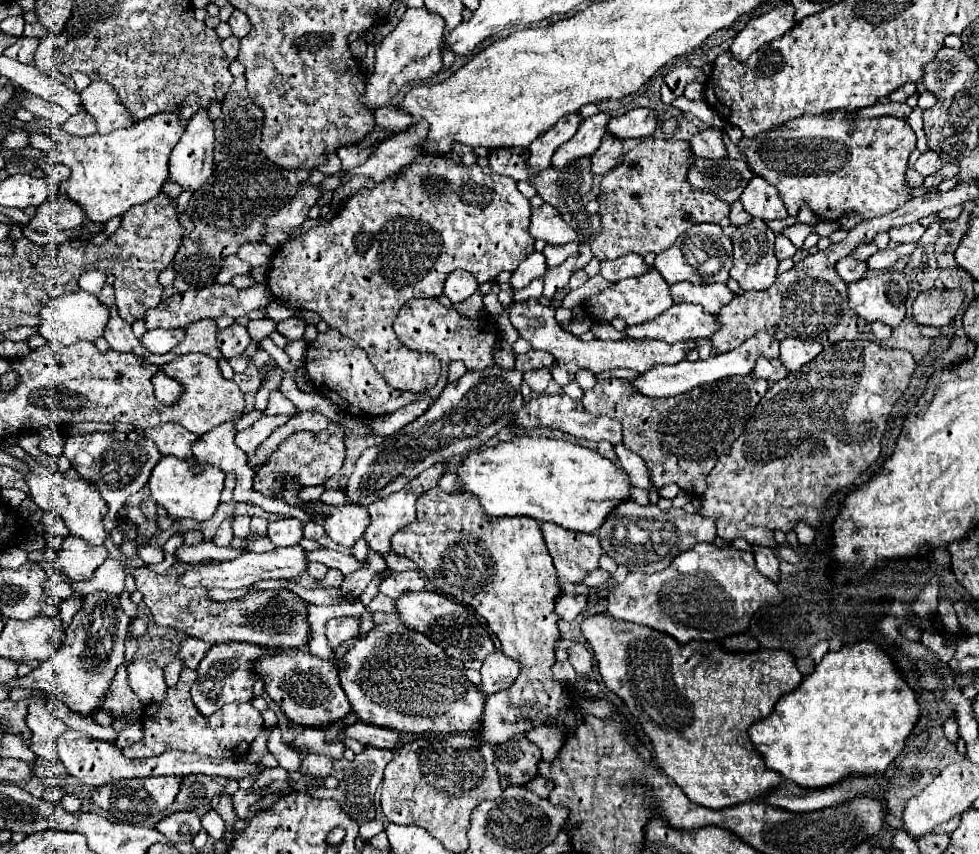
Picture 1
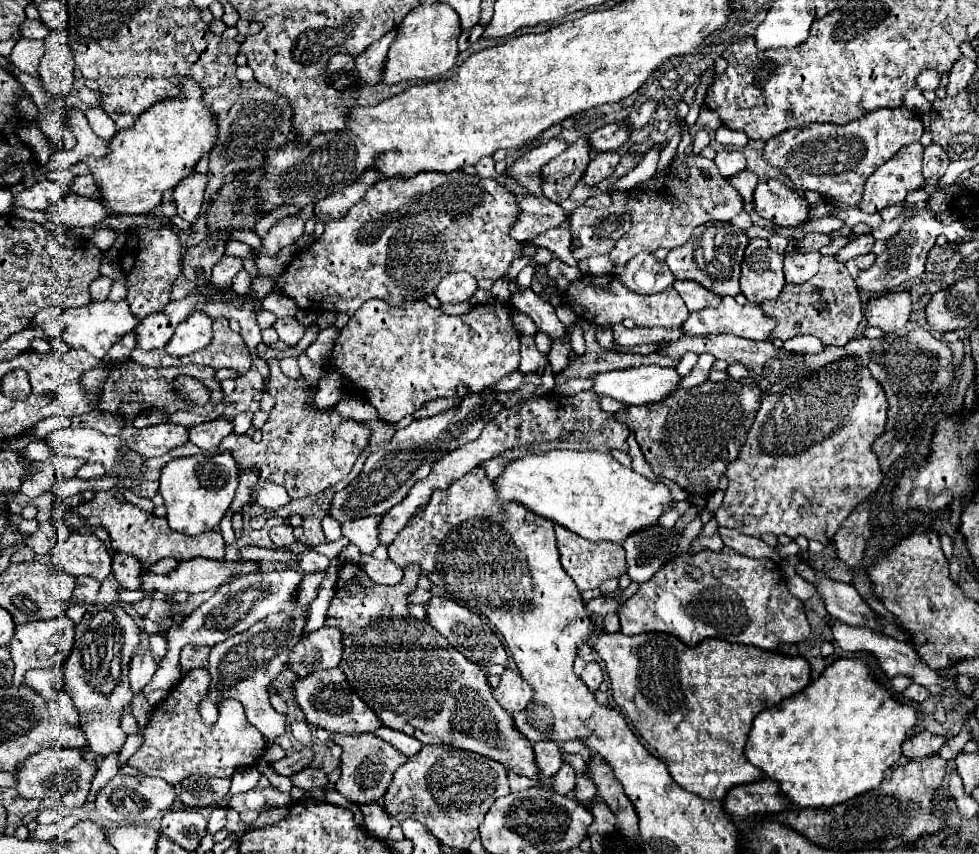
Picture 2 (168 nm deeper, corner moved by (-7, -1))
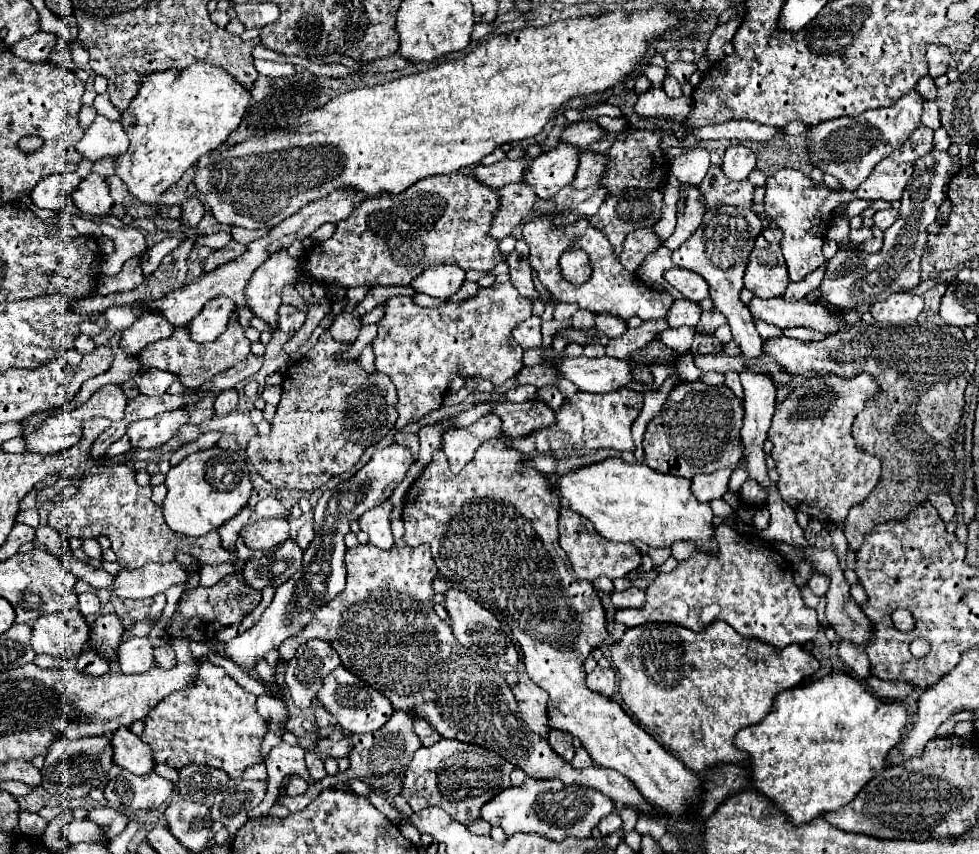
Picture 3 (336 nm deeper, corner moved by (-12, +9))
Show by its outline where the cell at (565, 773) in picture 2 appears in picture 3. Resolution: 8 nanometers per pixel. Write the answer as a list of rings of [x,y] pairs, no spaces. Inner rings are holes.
[[[580,747],[580,749],[576,749],[576,755],[574,755],[574,759],[570,761],[570,765],[576,767],[576,769],[584,769],[584,767],[590,767],[590,765],[594,765],[594,763],[592,763],[588,751],[586,751],[584,747]]]

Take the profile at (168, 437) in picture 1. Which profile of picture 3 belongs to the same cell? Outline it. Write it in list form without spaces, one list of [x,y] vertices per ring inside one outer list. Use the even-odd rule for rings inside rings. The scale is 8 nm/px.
[[[186,409],[166,411],[152,419],[140,419],[128,425],[126,435],[134,449],[154,449],[162,447],[168,439],[172,439],[182,425],[190,421],[190,413]]]

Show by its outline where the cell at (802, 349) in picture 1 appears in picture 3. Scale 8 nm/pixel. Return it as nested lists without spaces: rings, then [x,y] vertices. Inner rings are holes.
[[[794,327],[794,329],[786,329],[784,331],[786,337],[794,337],[798,341],[818,341],[818,339],[824,339],[826,335],[824,333],[818,333],[818,331],[810,331],[806,327]]]

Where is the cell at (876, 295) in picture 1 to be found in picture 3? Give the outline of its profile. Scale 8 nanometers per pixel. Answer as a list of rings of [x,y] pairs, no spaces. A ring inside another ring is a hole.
[[[898,291],[890,295],[888,299],[874,303],[870,307],[870,313],[876,321],[884,323],[902,323],[908,319],[916,319],[920,311],[924,309],[924,299],[920,295],[908,293],[908,291]]]

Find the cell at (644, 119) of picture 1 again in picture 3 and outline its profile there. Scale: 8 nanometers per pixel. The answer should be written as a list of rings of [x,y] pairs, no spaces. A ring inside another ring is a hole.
[[[596,121],[574,123],[574,125],[566,127],[566,131],[562,133],[562,141],[572,143],[576,147],[590,147],[604,137],[606,137],[606,131]]]

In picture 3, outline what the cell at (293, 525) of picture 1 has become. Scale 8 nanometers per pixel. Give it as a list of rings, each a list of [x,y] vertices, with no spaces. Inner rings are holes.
[[[260,519],[254,525],[246,525],[242,537],[252,549],[270,549],[290,539],[290,523],[286,519]]]

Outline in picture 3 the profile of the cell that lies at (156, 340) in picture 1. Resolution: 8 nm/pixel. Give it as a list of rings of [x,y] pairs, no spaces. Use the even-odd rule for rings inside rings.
[[[212,299],[206,307],[186,325],[190,331],[190,339],[194,343],[210,343],[218,335],[226,331],[228,317],[234,311],[234,303],[230,299]]]

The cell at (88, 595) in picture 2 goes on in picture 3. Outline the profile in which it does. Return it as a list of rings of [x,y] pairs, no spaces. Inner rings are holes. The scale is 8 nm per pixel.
[[[86,539],[84,545],[82,545],[84,553],[90,557],[90,559],[98,559],[102,561],[102,549],[100,549],[100,543],[96,539]]]

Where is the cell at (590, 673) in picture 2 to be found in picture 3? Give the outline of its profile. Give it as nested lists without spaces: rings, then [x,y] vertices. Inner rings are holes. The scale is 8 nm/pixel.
[[[596,665],[594,671],[588,673],[588,687],[596,693],[602,693],[606,697],[612,697],[614,687],[616,687],[616,673],[610,667],[600,667]]]

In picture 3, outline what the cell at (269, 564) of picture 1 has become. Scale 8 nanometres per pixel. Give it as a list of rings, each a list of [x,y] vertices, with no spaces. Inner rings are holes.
[[[178,561],[170,563],[150,563],[142,569],[120,571],[112,591],[124,599],[148,599],[172,585],[184,585],[190,579],[190,571]]]

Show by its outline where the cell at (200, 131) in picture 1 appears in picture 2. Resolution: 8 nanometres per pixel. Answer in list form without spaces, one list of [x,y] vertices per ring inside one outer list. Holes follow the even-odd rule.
[[[191,173],[173,191],[175,205],[177,205],[177,215],[183,217],[185,221],[189,221],[191,225],[195,225],[199,215],[201,215],[205,185],[207,185],[207,175]]]

